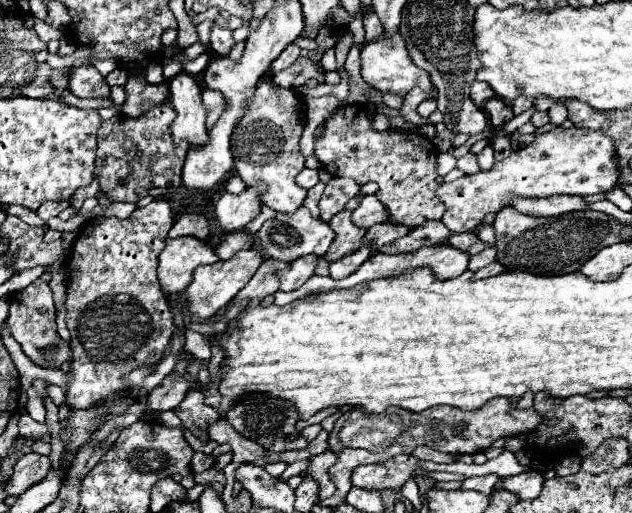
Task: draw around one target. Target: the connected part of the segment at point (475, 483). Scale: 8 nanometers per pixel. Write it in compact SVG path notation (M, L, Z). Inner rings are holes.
M496 475L474 476L466 478L463 481L461 488L480 491L480 493L483 493L486 496L491 496L496 481L500 481Z

